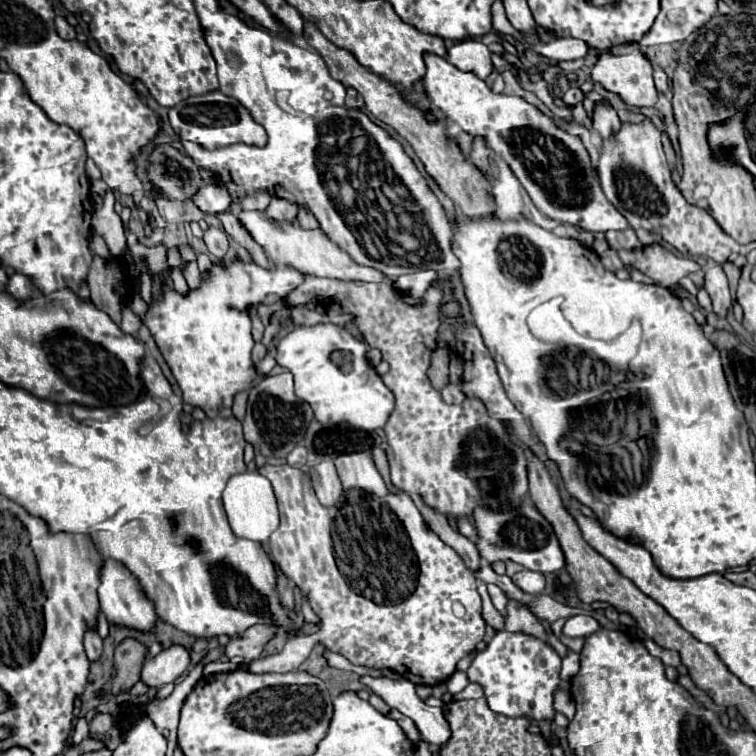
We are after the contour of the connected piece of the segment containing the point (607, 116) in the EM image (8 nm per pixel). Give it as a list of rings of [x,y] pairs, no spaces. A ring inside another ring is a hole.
[[[595,106],[595,116],[593,116],[593,130],[599,132],[603,140],[613,136],[613,132],[621,130],[621,120],[617,118],[617,112],[611,106]]]

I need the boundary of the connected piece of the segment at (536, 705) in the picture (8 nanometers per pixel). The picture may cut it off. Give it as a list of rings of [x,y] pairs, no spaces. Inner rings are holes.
[[[479,582],[479,594],[483,598],[483,618],[495,628],[493,640],[485,650],[477,652],[469,670],[469,682],[483,688],[487,704],[493,712],[505,716],[525,716],[531,720],[551,720],[555,716],[553,696],[557,690],[569,690],[569,684],[561,680],[561,656],[539,638],[521,632],[507,632],[501,612],[493,606],[487,586]]]

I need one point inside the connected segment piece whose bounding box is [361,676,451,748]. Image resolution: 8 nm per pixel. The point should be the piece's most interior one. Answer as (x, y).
(400, 694)

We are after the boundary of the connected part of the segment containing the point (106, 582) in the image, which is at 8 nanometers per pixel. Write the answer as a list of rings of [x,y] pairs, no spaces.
[[[105,560],[101,568],[101,586],[99,586],[99,602],[101,610],[107,616],[111,626],[123,626],[123,628],[135,628],[139,632],[153,632],[157,626],[157,612],[153,602],[145,596],[137,576],[133,576],[121,562],[117,560]]]

